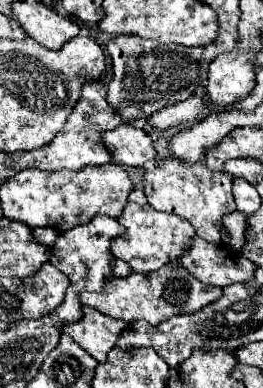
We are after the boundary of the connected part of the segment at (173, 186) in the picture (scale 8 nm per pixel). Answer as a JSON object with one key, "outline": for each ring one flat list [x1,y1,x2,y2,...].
{"outline":[[164,158,158,160,156,166,144,174,142,184,146,200,154,210,182,216,196,228,196,234,200,238,204,238,206,242,220,242,222,218,236,210,232,180,234,178,230,178,230,174,210,170,204,162,186,166,184,162,176,162,174,158]]}

